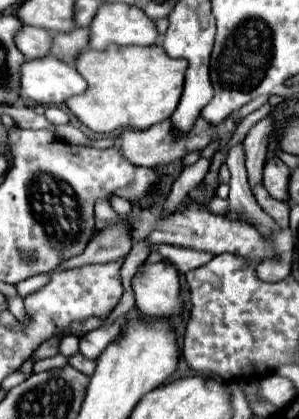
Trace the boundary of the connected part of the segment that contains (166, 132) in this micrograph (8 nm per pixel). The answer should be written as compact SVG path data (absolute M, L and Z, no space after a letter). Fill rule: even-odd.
M202 116L196 120L196 124L192 126L192 130L186 132L186 134L178 134L178 132L174 130L170 118L168 118L168 120L156 124L156 126L148 128L148 130L124 130L124 132L118 136L116 146L120 146L122 154L124 154L132 164L136 164L136 166L164 166L164 164L170 164L170 162L174 162L174 160L184 158L184 156L190 154L190 152L200 152L200 150L204 150L210 142L214 142L214 140L218 140L218 138L220 138L220 136L218 136L218 126L208 124Z

